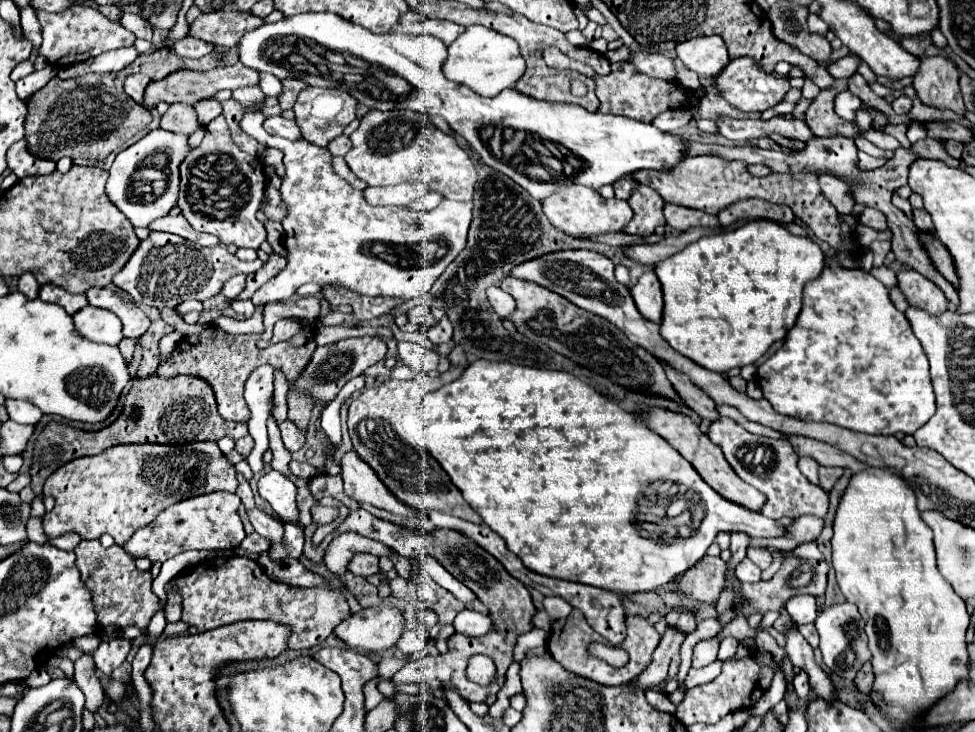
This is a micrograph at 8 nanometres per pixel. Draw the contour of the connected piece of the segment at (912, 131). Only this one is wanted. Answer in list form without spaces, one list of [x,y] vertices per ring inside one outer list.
[[[914,121],[910,127],[908,127],[908,141],[910,143],[916,143],[920,139],[926,139],[928,137],[928,123],[924,121]]]

